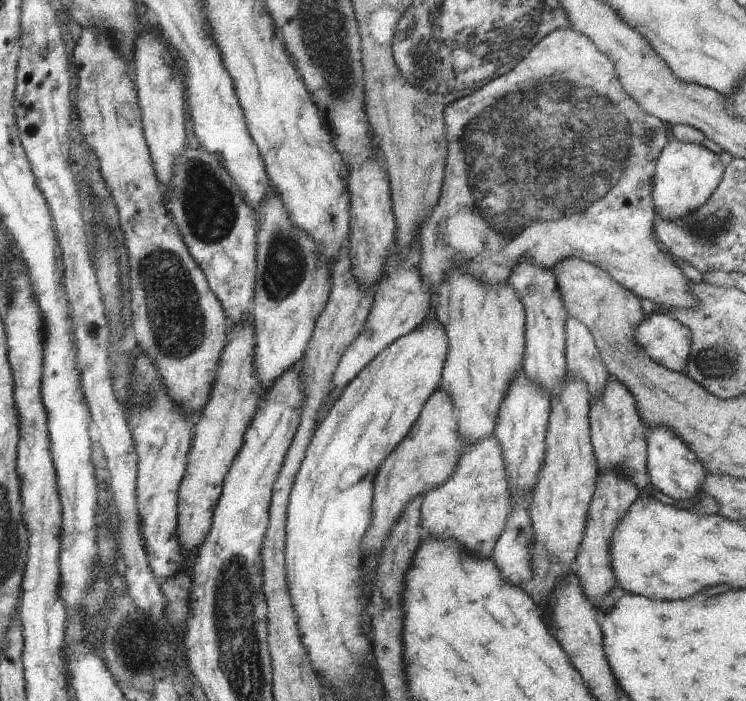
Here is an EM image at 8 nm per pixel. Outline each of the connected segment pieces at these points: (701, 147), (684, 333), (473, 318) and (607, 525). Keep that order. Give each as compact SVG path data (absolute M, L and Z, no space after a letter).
M669 134L659 156L655 158L653 170L653 208L663 218L679 218L689 210L695 210L703 200L711 196L723 176L725 166L719 154L709 144L697 144L689 140L677 140Z
M667 312L645 316L645 320L633 328L633 338L641 352L653 362L671 372L683 372L691 346L691 332Z
M451 272L439 290L437 298L437 324L447 336L447 360L441 374L441 390L451 396L457 410L459 436L463 438L465 450L481 440L487 440L495 432L495 420L499 418L499 406L503 404L507 390L523 372L525 354L525 310L515 290L507 284L503 288L485 288L463 272Z
M599 472L597 486L587 508L585 538L581 540L581 546L575 558L575 570L573 570L573 574L579 580L581 592L595 608L599 608L603 598L607 598L613 586L617 586L617 578L611 566L611 538L613 538L617 524L627 514L627 508L631 508L631 504L637 498L639 498L639 490L631 480L627 480L627 476L619 476L617 472Z

